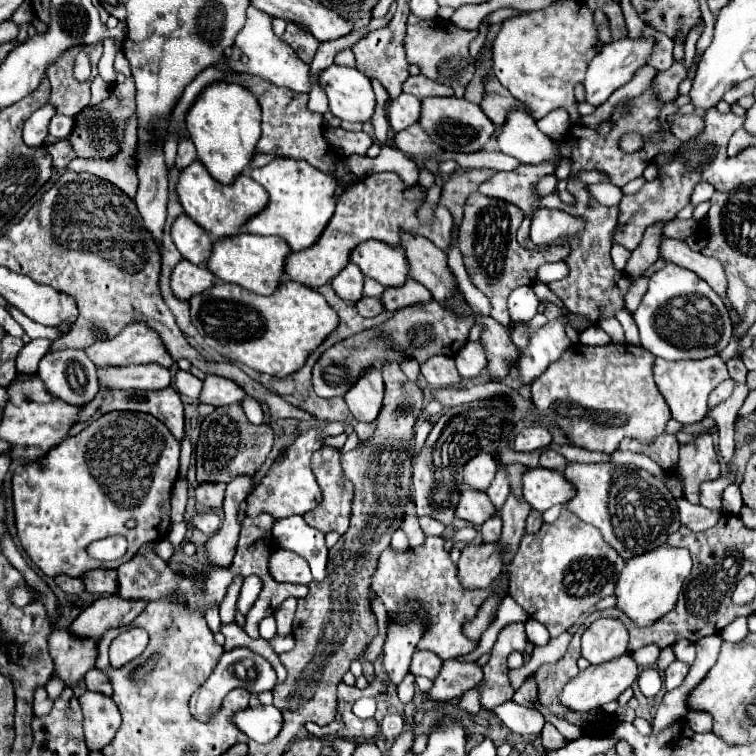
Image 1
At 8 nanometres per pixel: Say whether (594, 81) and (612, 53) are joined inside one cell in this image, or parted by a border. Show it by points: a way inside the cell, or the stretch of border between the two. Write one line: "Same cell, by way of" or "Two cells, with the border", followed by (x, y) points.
Same cell, by way of (605, 67)

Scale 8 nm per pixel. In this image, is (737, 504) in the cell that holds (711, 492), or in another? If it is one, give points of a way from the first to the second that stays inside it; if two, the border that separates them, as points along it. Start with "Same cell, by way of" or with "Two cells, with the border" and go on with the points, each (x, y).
Two cells, with the border (721, 512), (723, 492), (731, 484), (736, 483)

